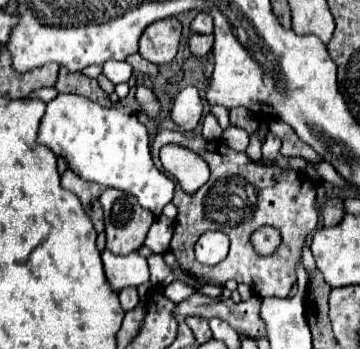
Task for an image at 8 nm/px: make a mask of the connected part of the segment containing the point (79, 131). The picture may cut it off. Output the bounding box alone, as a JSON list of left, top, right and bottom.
[38,94,174,214]

